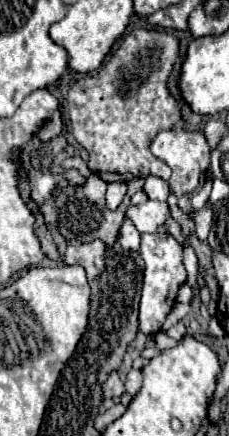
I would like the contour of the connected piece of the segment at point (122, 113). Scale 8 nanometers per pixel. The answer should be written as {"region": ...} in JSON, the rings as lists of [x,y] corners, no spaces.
{"region":[[[142,27],[132,29],[120,41],[120,47],[114,49],[110,59],[98,71],[84,75],[70,85],[66,101],[72,121],[72,133],[76,141],[90,153],[90,161],[88,161],[90,171],[100,179],[104,179],[106,183],[110,181],[128,183],[136,177],[148,177],[148,175],[168,179],[172,175],[172,169],[162,159],[152,155],[150,143],[160,131],[172,129],[182,119],[180,103],[168,91],[168,79],[172,75],[178,57],[180,57],[180,41],[172,33],[164,29],[142,29]]]}

